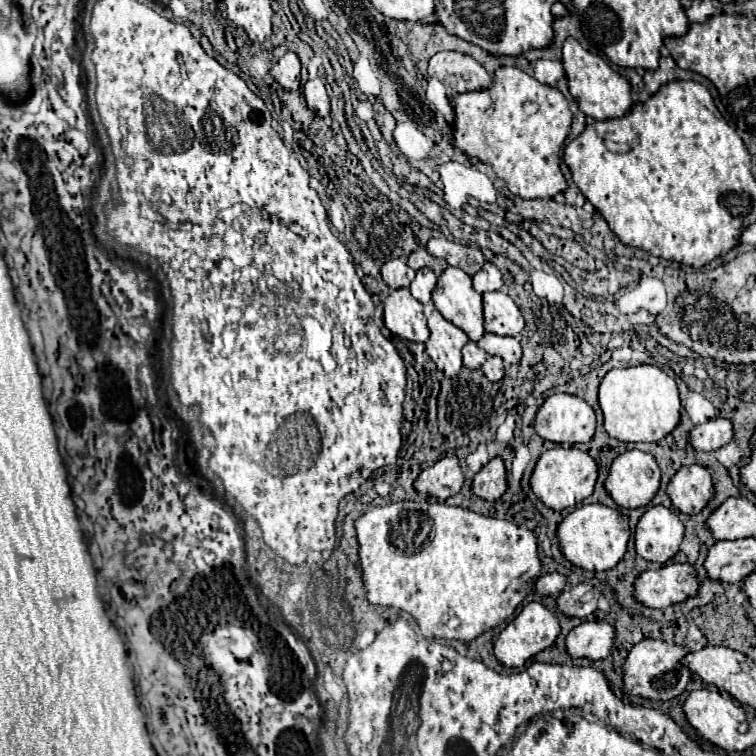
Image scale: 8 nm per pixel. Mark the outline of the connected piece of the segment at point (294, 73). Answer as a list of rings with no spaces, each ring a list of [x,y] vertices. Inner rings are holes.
[[[286,52],[270,72],[286,90],[300,88],[300,58],[294,52]]]

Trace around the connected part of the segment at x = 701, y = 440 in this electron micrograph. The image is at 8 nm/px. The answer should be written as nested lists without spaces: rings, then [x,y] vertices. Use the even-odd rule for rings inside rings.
[[[714,418],[696,426],[690,432],[690,442],[696,450],[718,450],[734,440],[734,426],[726,418]]]

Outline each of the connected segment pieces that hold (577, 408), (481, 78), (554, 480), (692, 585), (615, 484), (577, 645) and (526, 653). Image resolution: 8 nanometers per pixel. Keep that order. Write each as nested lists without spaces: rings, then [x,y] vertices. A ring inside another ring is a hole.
[[[554,394],[544,400],[536,414],[536,432],[556,444],[590,442],[596,432],[596,414],[592,406],[570,394]]]
[[[438,52],[430,58],[428,74],[446,86],[448,98],[464,92],[480,92],[492,86],[490,74],[470,56],[460,52]]]
[[[554,448],[546,450],[540,460],[536,462],[536,468],[530,478],[530,486],[534,494],[552,510],[564,510],[574,508],[582,500],[586,500],[596,486],[598,480],[598,464],[594,458],[590,458],[586,452],[578,448]]]
[[[664,564],[660,570],[644,572],[636,580],[636,598],[650,608],[668,608],[686,602],[688,598],[698,596],[698,590],[700,590],[700,580],[692,564]]]
[[[626,450],[620,454],[606,478],[606,490],[622,508],[646,506],[658,492],[662,470],[652,454]]]
[[[604,620],[582,622],[574,630],[570,630],[566,638],[566,648],[572,658],[590,658],[602,660],[610,656],[614,648],[616,628]]]
[[[530,602],[528,606],[522,608],[522,612],[500,632],[500,636],[494,642],[494,654],[496,658],[508,666],[508,668],[518,668],[524,666],[526,660],[530,660],[532,656],[536,656],[538,652],[542,652],[544,648],[552,646],[554,640],[560,634],[560,622],[556,618],[554,612],[550,612],[544,604],[540,602]]]

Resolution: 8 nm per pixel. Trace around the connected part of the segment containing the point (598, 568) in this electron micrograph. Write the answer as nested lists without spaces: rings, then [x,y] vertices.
[[[586,504],[570,512],[558,526],[560,548],[564,556],[590,572],[602,572],[614,568],[626,554],[630,542],[630,526],[628,518],[622,516],[616,508],[608,508],[604,504]]]

